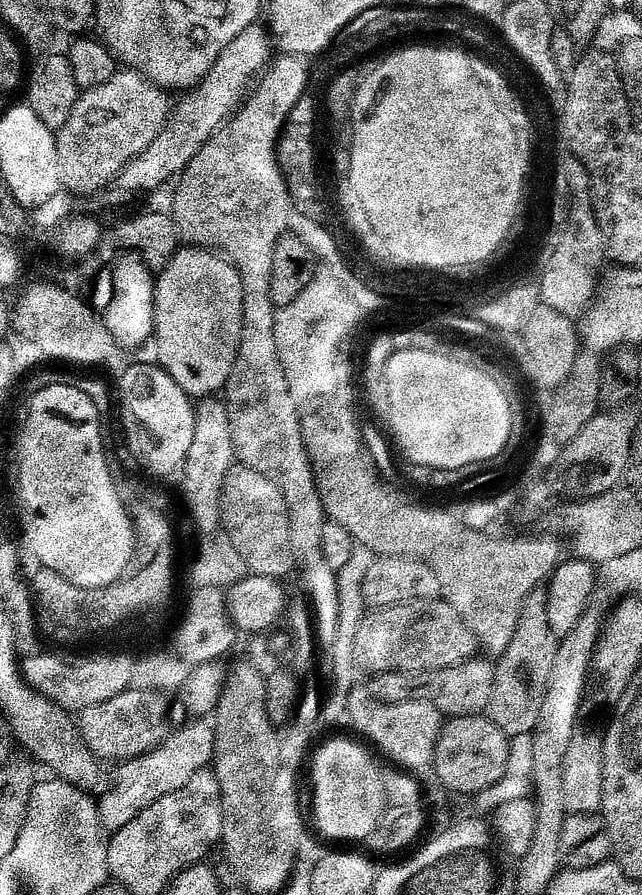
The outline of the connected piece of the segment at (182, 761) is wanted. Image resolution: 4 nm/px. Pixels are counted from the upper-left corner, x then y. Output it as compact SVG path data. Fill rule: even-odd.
M198 718L188 723L192 724L178 729L176 734L174 732L169 735L163 744L152 749L145 756L125 760L119 765L120 773L116 776L117 788L110 789L104 797L99 797L98 800L100 823L109 833L122 830L124 826L130 826L130 822L134 822L134 818L138 818L138 814L142 814L142 810L154 806L154 802L158 802L160 798L166 798L168 794L174 794L176 790L182 790L182 786L186 786L186 782L190 782L190 778L194 778L194 774L205 771L213 763L216 755L215 719Z

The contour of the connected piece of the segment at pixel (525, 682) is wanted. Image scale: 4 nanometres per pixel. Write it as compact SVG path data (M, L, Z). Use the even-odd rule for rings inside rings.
M533 594L524 603L524 609L518 618L518 626L514 630L514 638L510 638L510 646L499 659L496 684L491 685L494 699L490 709L490 719L505 736L528 738L538 726L539 711L542 710L550 674L553 673L557 645L558 637L554 634L554 630L550 630L547 595Z

